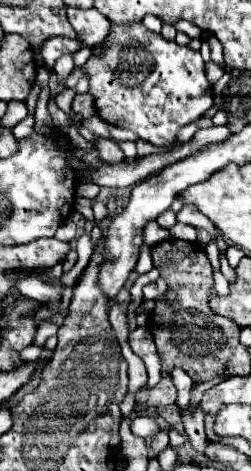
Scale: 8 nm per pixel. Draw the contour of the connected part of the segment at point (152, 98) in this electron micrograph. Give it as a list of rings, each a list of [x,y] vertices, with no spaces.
[[[114,25],[114,35],[110,35],[110,39],[106,39],[104,45],[106,45],[106,53],[92,55],[84,67],[74,69],[66,85],[72,89],[74,83],[78,83],[82,75],[88,75],[90,93],[94,95],[94,101],[96,101],[96,111],[106,123],[136,131],[140,139],[152,145],[164,147],[176,141],[176,133],[184,125],[200,119],[212,107],[214,103],[212,85],[206,79],[204,61],[200,57],[200,51],[192,51],[190,47],[180,47],[178,43],[164,39],[158,33],[148,31],[144,25],[134,25],[134,27],[116,27]]]

